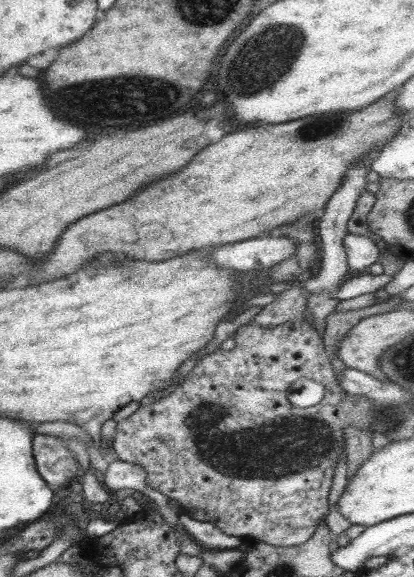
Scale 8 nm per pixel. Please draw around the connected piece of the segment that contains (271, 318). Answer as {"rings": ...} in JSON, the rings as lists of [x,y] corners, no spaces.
{"rings":[[[293,284],[289,289],[277,294],[274,301],[263,306],[249,323],[267,328],[293,320],[311,322],[310,314],[305,307],[305,293],[307,290]]]}

